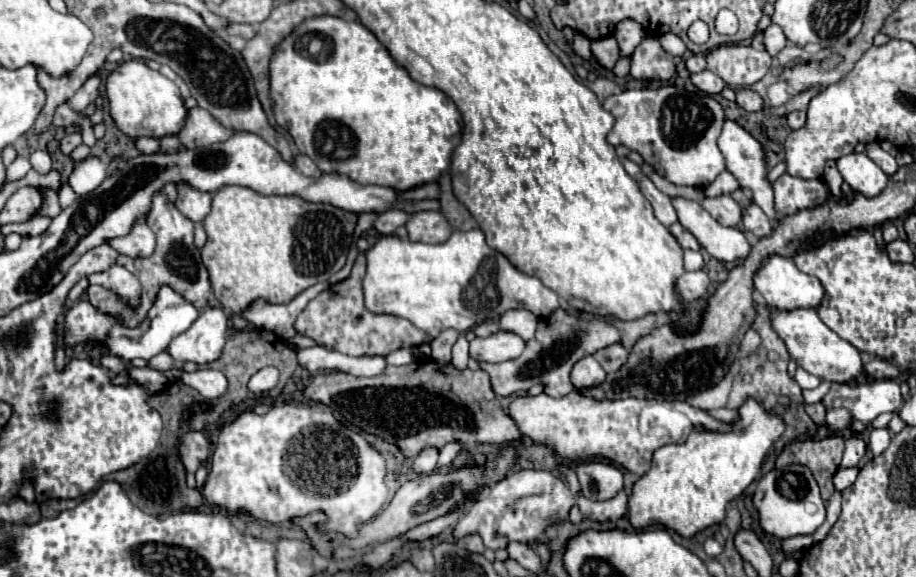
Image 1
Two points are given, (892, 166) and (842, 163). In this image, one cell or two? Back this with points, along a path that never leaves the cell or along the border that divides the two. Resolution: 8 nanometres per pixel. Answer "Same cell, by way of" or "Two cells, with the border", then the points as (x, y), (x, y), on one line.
Two cells, with the border (865, 152), (889, 176)

